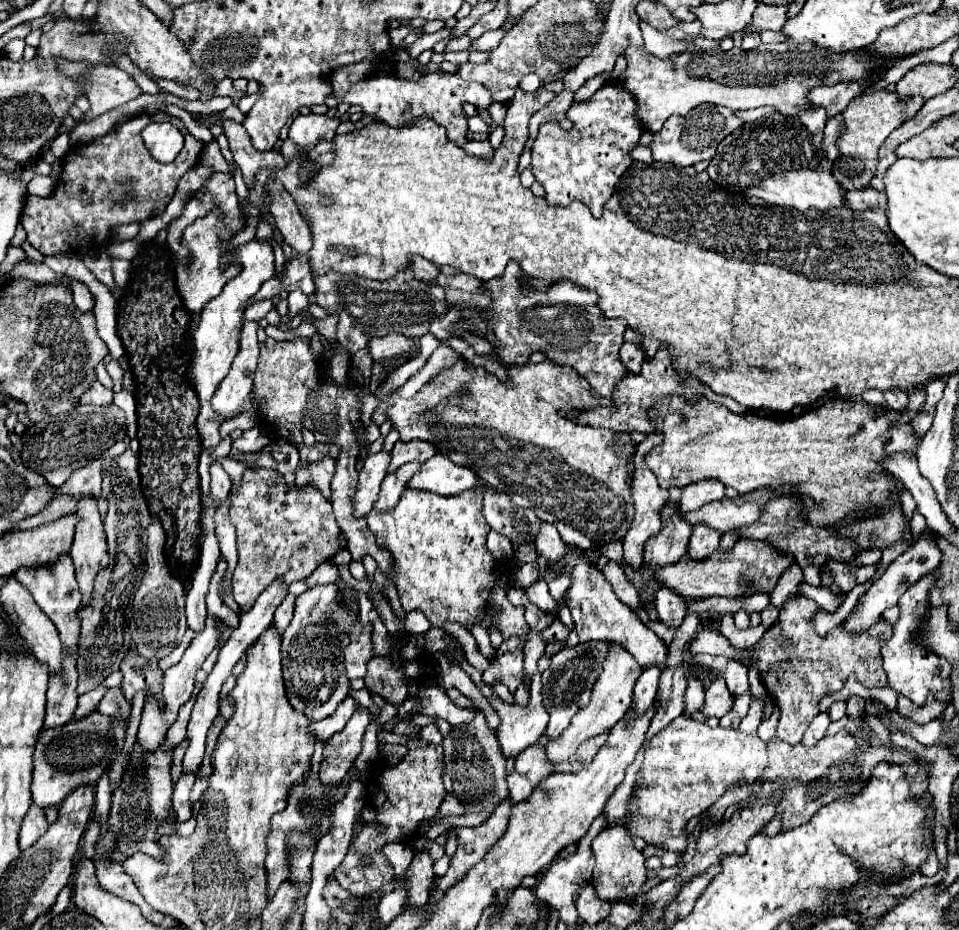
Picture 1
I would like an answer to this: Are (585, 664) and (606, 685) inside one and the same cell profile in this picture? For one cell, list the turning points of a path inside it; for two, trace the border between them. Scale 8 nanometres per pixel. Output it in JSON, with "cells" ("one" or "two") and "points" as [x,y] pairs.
{"cells":"two","points":[[570,726],[574,715],[590,702],[592,689],[596,681],[598,681],[598,677],[602,674],[603,666],[612,643]]}

